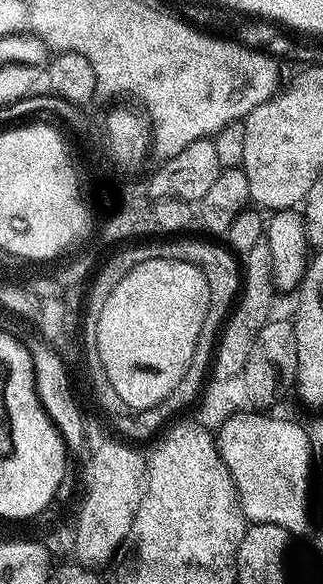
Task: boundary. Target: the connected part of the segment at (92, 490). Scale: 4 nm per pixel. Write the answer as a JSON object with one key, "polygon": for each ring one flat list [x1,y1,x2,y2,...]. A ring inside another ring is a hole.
{"polygon":[[106,439,90,453,90,462,86,465,86,498,74,529,74,553,79,562,94,567,104,564,114,552,115,556,123,548,146,494,147,458,134,450,137,448,118,441]]}

